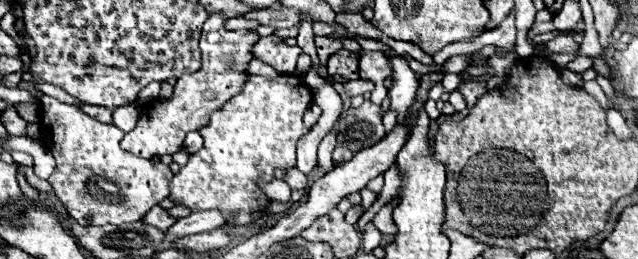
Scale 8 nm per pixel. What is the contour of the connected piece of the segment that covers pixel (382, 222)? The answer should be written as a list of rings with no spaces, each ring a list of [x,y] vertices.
[[[395,198],[395,202],[385,204],[385,206],[377,212],[377,216],[373,218],[373,224],[377,226],[377,230],[379,230],[381,234],[391,234],[391,236],[395,236],[395,234],[397,234],[397,226],[395,226],[393,216],[391,216],[393,208],[397,206],[397,202],[399,202],[399,198]]]

